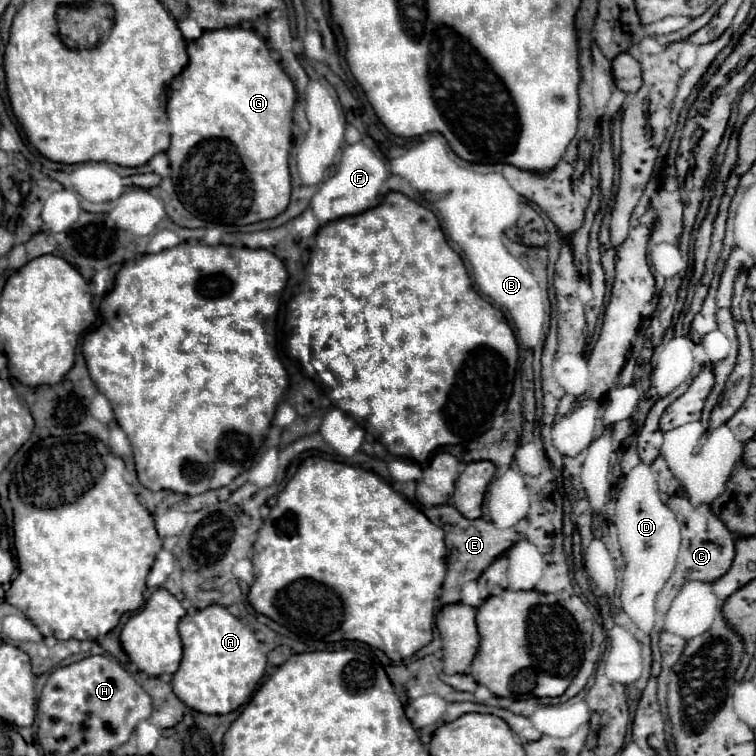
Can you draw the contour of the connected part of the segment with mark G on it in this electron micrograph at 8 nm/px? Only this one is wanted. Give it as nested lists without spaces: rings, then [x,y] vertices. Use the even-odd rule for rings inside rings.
[[[233,27],[233,29],[217,29],[217,31],[205,31],[197,41],[191,41],[187,45],[189,51],[189,65],[183,69],[181,75],[177,75],[171,81],[171,91],[169,91],[169,101],[167,101],[167,117],[169,117],[169,133],[171,133],[171,147],[167,149],[167,157],[169,157],[169,165],[171,165],[171,179],[175,185],[175,191],[181,199],[181,203],[185,205],[185,209],[203,219],[203,221],[211,221],[211,223],[219,223],[219,225],[249,225],[249,223],[257,223],[263,219],[273,219],[279,213],[283,213],[289,205],[289,197],[291,197],[291,177],[289,177],[289,163],[287,163],[287,147],[291,147],[291,113],[293,113],[293,105],[295,105],[295,87],[293,81],[285,75],[283,67],[273,61],[267,43],[255,35],[253,31],[241,29],[241,27]]]

